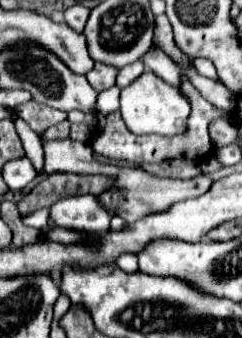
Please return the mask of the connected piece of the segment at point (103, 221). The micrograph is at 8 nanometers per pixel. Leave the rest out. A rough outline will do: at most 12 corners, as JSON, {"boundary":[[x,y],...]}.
{"boundary":[[95,195],[59,199],[51,221],[103,235],[115,209]]}

